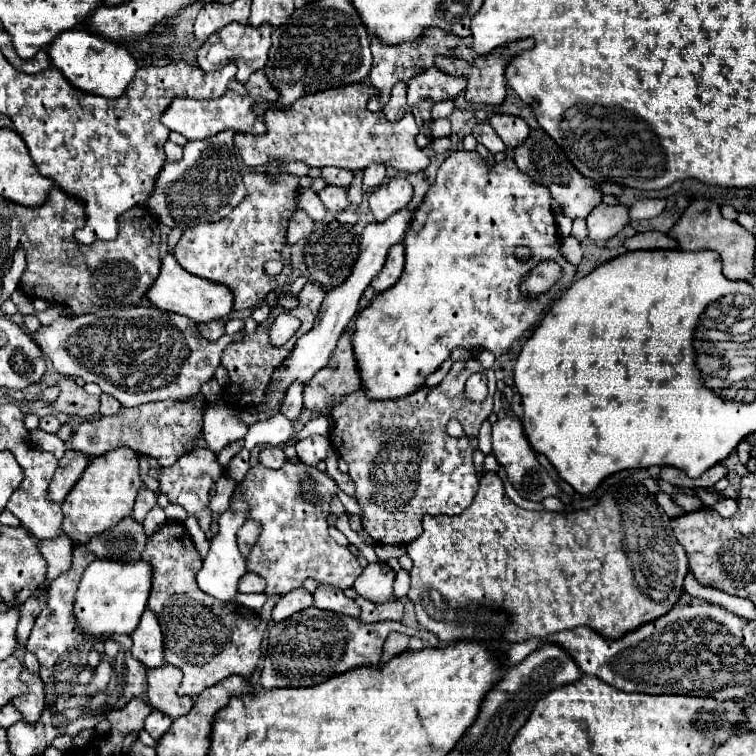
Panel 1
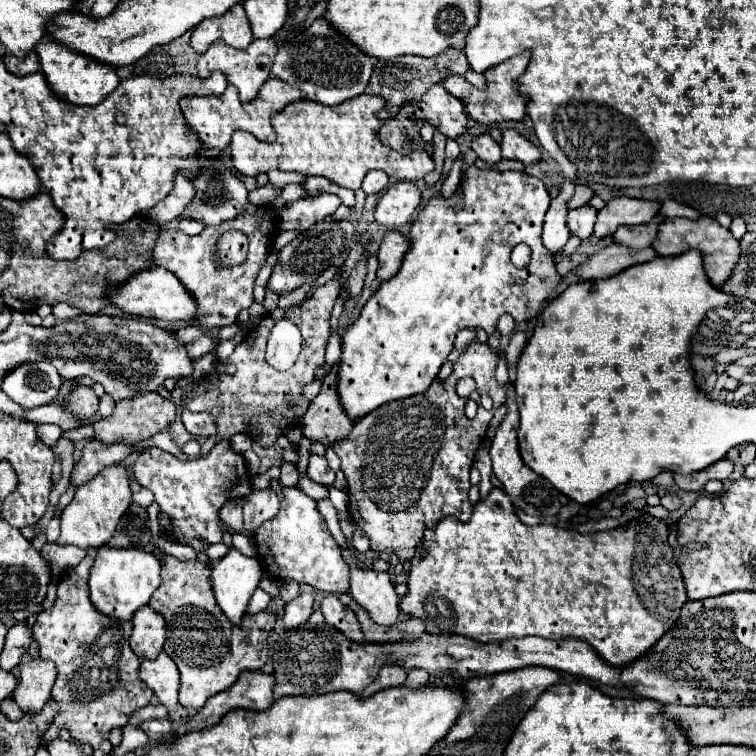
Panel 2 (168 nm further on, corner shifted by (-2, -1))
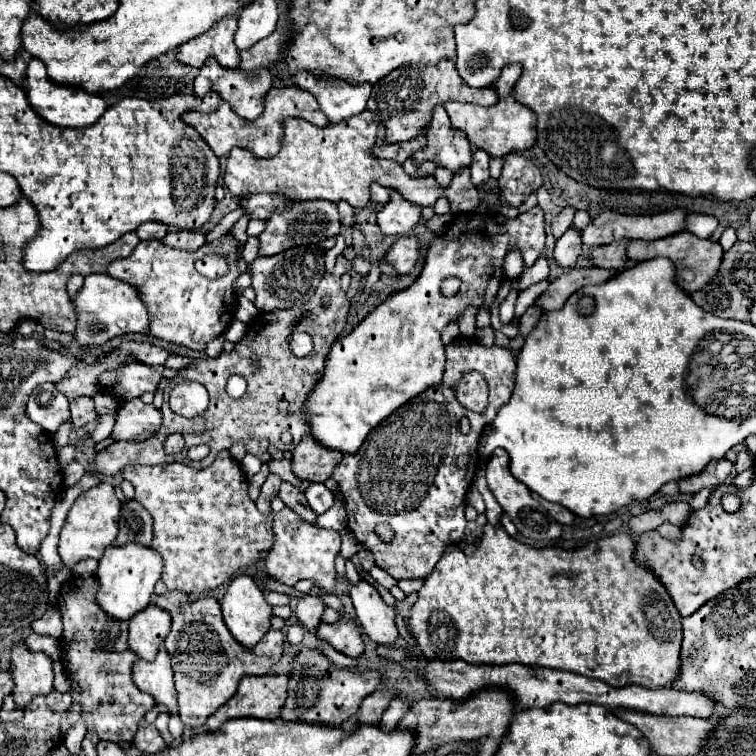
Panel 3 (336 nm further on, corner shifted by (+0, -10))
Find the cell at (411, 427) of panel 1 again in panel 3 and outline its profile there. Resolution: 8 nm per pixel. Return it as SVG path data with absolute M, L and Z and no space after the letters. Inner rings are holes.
M457 337L445 349L447 349L447 379L441 385L425 389L421 395L413 397L395 413L391 413L379 427L375 427L369 433L367 441L361 445L361 449L355 455L343 455L339 467L335 467L331 475L345 497L345 509L349 513L347 529L355 535L355 539L361 545L365 545L373 553L375 565L397 581L425 577L427 573L433 571L445 547L463 539L467 529L467 519L463 513L465 495L469 485L473 483L475 469L479 463L477 445L483 429L495 419L497 409L503 403L507 403L507 399L511 397L511 387L515 383L515 357L511 355L511 351L503 347L497 345L485 347L475 339ZM471 369L479 371L489 383L489 405L483 415L461 407L455 401L455 393L451 389L459 381L463 371L471 371ZM461 417L471 419L471 433L467 435L459 431ZM377 523L389 523L395 529L395 539L389 545L381 543L379 537L373 533L373 527Z

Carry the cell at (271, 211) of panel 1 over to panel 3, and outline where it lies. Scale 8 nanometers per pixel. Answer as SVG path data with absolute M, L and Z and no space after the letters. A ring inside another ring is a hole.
M227 235L215 243L203 245L195 253L167 247L161 241L141 241L127 259L113 261L107 275L129 283L139 291L139 297L149 311L149 335L193 351L205 351L207 341L223 335L233 321L237 301L233 295L233 281L239 277L239 249L241 243ZM211 253L221 253L227 257L229 271L221 279L207 279L195 271L195 259Z

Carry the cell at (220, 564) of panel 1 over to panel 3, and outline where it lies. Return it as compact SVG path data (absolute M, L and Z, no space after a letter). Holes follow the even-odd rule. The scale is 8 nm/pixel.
M237 575L221 601L225 625L243 647L255 647L271 629L273 609L253 577Z

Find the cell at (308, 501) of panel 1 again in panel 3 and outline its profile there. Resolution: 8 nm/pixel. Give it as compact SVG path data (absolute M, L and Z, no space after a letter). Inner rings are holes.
M285 507L283 511L275 513L273 533L275 533L275 543L265 557L265 567L273 579L289 587L293 587L301 579L311 579L317 587L331 593L335 591L337 587L335 557L339 555L339 547L341 547L341 537L337 531L313 527L311 523L305 523L293 509Z

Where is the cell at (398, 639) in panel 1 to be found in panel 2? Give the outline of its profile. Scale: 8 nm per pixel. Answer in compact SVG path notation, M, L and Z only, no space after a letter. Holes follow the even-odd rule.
M385 664L381 670L379 670L379 676L377 680L369 686L369 690L365 694L369 694L371 690L383 690L383 688L389 688L389 686L399 686L405 682L405 676L407 676L407 670L399 664Z

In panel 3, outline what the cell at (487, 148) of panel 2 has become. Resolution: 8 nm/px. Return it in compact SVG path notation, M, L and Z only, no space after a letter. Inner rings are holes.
M475 151L473 153L473 163L471 163L471 183L475 187L481 187L483 183L489 181L489 155L485 151Z

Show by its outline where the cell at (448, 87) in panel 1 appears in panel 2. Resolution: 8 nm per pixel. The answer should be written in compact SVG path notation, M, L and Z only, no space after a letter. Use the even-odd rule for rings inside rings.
M433 84L421 100L411 102L417 118L425 118L437 130L441 130L447 138L459 138L467 128L465 104L449 94L443 84Z

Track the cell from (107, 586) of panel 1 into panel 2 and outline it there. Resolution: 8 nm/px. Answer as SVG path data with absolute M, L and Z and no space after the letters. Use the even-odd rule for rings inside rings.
M101 546L89 574L89 596L93 606L109 618L131 620L133 614L149 604L149 598L161 582L161 562L145 550L117 550Z

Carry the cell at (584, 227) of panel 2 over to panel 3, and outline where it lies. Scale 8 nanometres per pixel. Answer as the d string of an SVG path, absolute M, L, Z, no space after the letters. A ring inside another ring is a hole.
M571 227L563 237L557 239L553 259L559 267L575 267L577 257L581 255L581 243L579 243L579 231Z

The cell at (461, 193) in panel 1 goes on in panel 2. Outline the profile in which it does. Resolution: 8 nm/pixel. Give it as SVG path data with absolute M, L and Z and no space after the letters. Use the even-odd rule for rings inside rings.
M471 164L453 196L443 198L437 192L421 208L417 218L411 222L411 244L399 274L391 282L379 286L379 290L363 306L361 316L341 338L343 344L337 390L345 412L353 420L391 400L425 392L447 360L459 330L483 328L489 336L493 336L497 334L497 320L501 314L511 314L515 322L527 322L543 310L547 298L561 282L553 254L541 242L543 218L549 204L551 196L539 178L517 170L481 170ZM519 242L529 244L533 250L533 258L523 270L515 268L509 258L513 246Z

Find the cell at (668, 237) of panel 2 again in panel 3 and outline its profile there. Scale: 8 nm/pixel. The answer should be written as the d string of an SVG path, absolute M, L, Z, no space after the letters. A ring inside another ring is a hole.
M683 231L681 235L671 235L671 237L659 239L659 241L629 241L627 257L631 261L637 261L637 263L655 259L655 257L671 259L673 265L675 265L675 283L685 293L693 293L693 291L699 291L707 283L707 279L711 279L719 271L723 249L709 239L699 239L693 233Z

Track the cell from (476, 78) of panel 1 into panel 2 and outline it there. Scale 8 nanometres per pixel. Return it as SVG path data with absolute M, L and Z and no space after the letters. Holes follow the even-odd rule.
M525 50L519 56L513 56L505 62L489 68L485 72L485 80L487 80L485 90L479 90L477 86L467 82L465 76L447 76L443 86L453 96L457 96L465 102L465 112L477 122L483 122L483 124L489 126L489 124L497 124L497 122L503 122L503 120L521 120L523 114L525 114L525 98L519 96L519 92L517 92L517 80L525 72L529 60L531 60L531 52Z

